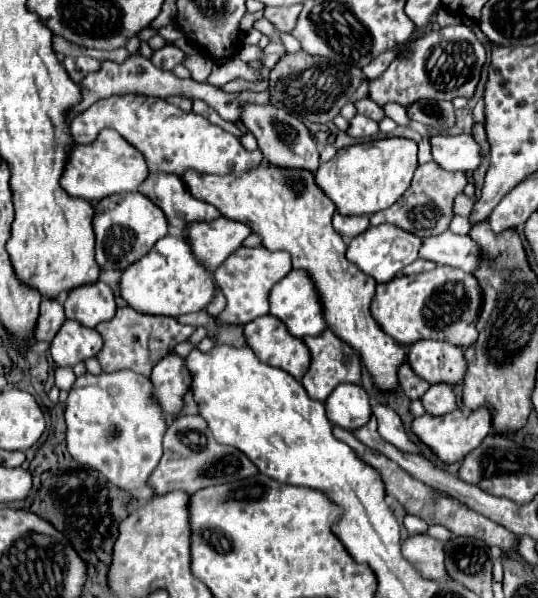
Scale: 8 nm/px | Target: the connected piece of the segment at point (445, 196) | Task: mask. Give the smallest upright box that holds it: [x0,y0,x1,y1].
[369,162,467,238]

